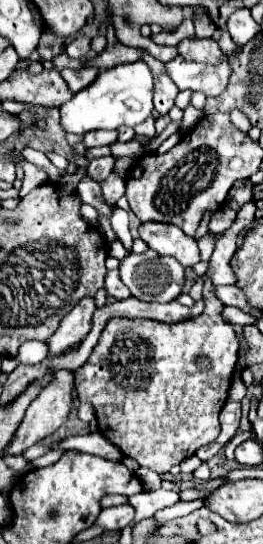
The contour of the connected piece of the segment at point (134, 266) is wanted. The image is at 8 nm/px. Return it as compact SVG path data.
M148 249L142 255L128 253L120 261L120 277L136 299L168 303L182 293L184 267Z

